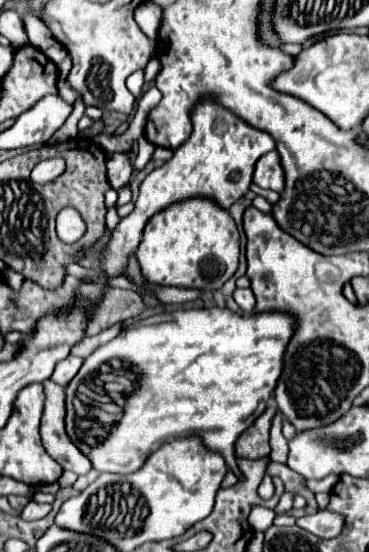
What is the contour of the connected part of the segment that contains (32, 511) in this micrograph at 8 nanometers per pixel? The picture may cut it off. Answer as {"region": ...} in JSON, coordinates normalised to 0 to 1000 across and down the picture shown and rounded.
{"region":[[[81,909],[60,928],[54,928],[54,938],[60,942],[108,942],[119,935],[130,935],[141,924],[141,913],[108,913],[108,909]]]}

